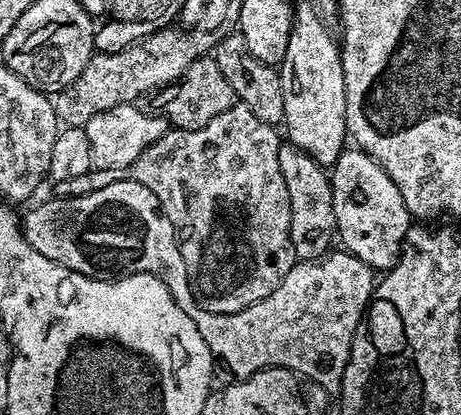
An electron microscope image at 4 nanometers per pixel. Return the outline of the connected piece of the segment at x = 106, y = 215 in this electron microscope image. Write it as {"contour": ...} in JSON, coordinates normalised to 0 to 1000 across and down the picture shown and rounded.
{"contour":[[[252,427],[219,455],[182,470],[111,475],[104,489],[93,489],[78,508],[63,511],[59,528],[54,518],[46,545],[54,571],[85,614],[106,619],[108,634],[128,634],[139,648],[163,653],[174,667],[221,672],[269,663],[338,663],[360,692],[362,708],[375,716],[375,725],[401,754],[401,764],[410,764],[451,848],[464,863],[469,855],[495,884],[490,892],[510,908],[553,904],[584,884],[616,884],[620,894],[646,899],[659,916],[666,911],[694,923],[718,947],[733,945],[748,880],[761,858],[770,795],[813,708],[818,663],[807,643],[792,639],[792,629],[761,614],[751,600],[727,600],[703,622],[642,631],[610,677],[610,687],[601,687],[601,696],[592,696],[584,716],[557,725],[557,735],[540,735],[540,745],[523,745],[514,754],[462,754],[432,733],[414,696],[388,578],[380,573],[375,542],[367,523],[358,523],[341,475],[332,475],[332,455],[282,427]]]}

